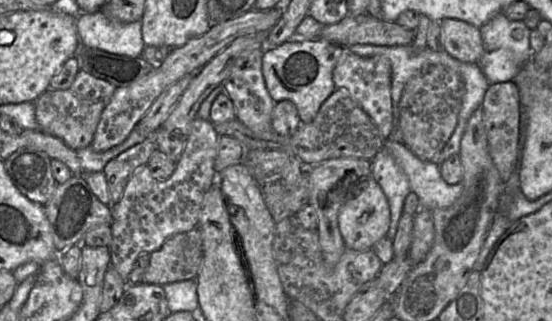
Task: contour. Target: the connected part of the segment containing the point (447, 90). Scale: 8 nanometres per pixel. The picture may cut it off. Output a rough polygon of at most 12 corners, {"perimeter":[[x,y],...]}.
{"perimeter":[[423,66],[399,102],[402,143],[436,163],[457,126],[464,79]]}

